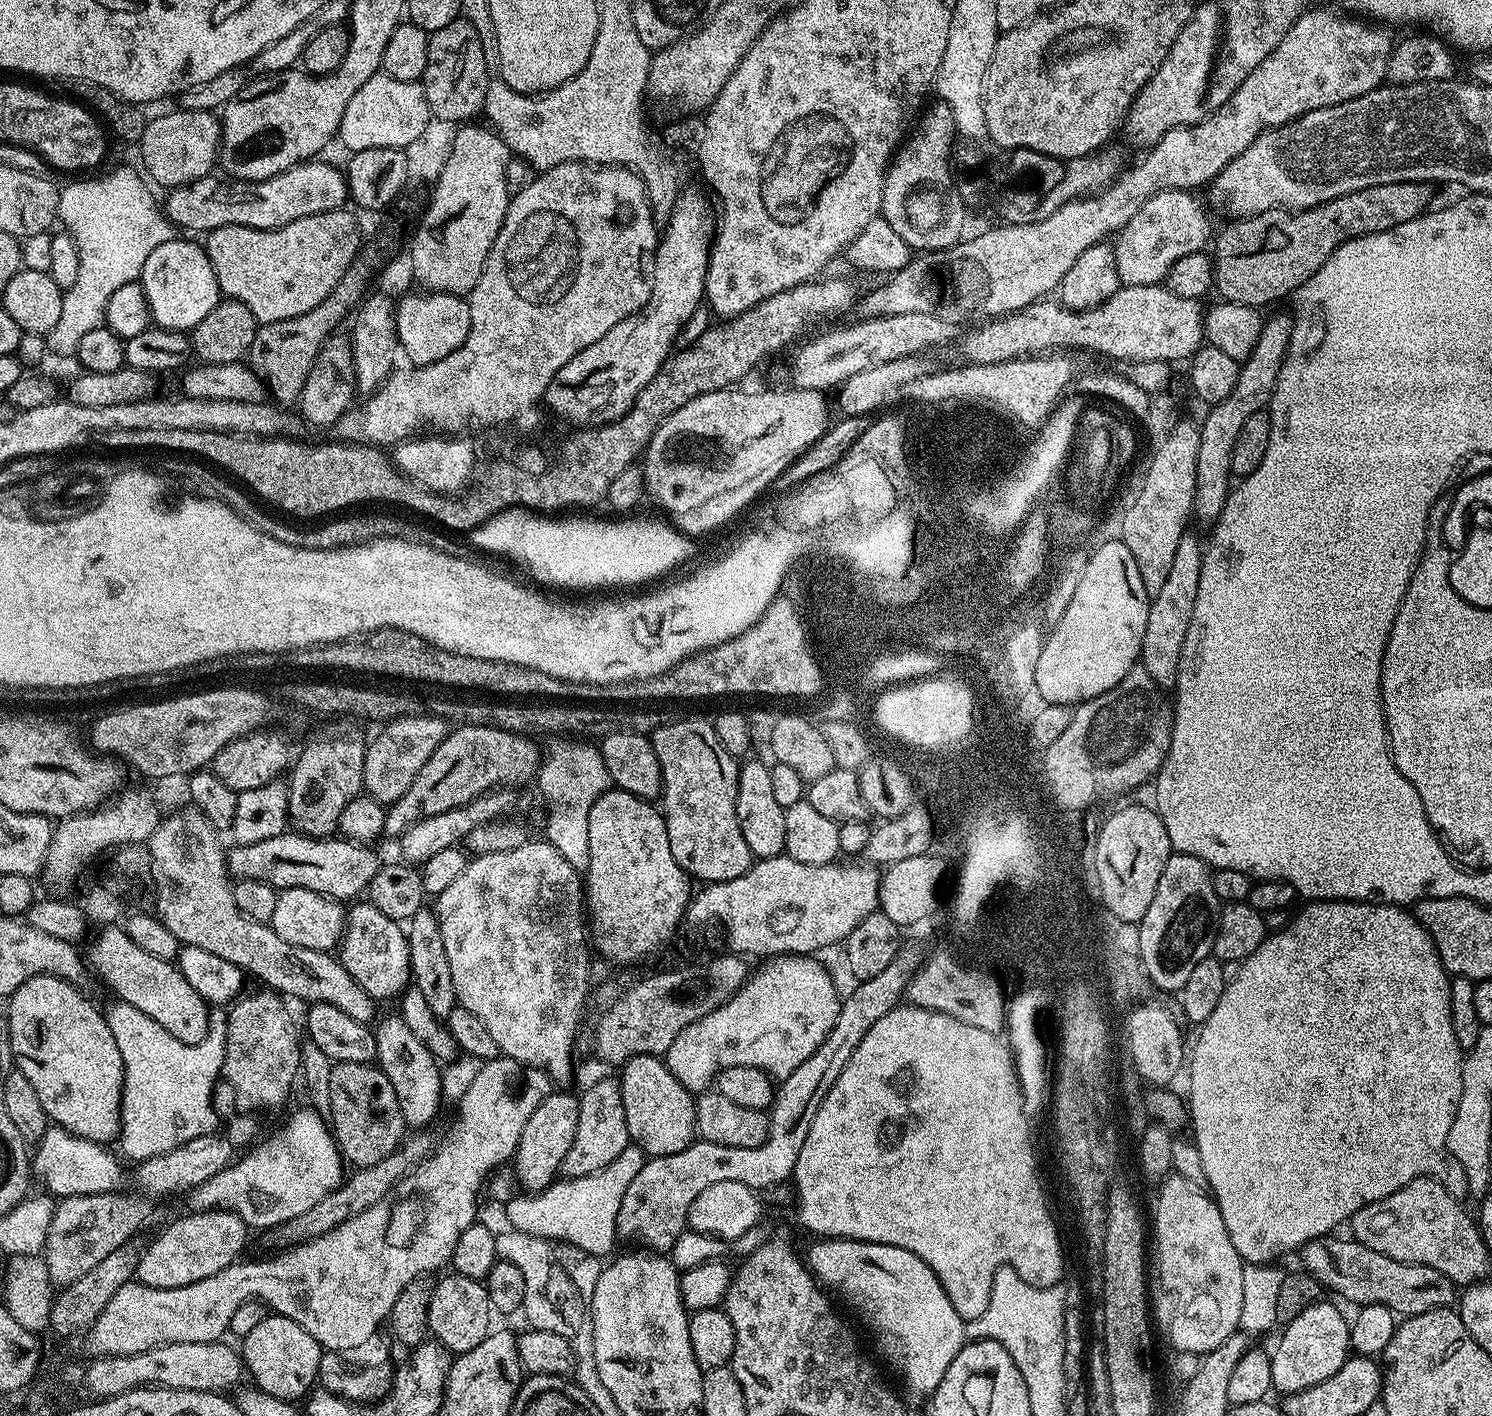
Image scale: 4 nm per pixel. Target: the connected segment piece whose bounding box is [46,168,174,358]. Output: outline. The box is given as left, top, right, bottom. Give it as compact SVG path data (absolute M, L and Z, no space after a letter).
M116 168L105 176L94 177L93 180L73 179L76 180L73 184L60 188L58 220L63 231L72 236L78 246L78 279L74 281L74 286L65 291L62 318L58 318L54 330L50 330L46 337L51 355L75 357L78 342L82 342L89 330L104 324L104 311L106 302L110 302L110 294L115 294L122 286L137 283L141 270L146 266L146 258L150 258L151 252L158 250L162 242L173 239L173 224L165 216L158 200L152 197L153 189L146 183L145 177L137 172L132 168Z

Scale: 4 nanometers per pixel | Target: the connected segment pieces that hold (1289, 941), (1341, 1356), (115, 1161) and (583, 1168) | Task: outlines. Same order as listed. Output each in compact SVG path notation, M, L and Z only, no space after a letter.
M1321 900L1319 902L1308 902L1303 905L1305 908L1285 926L1281 932L1269 935L1254 950L1254 954L1247 956L1239 965L1236 973L1231 973L1230 979L1224 985L1222 999L1218 1006L1210 1013L1210 1018L1199 1025L1196 1036L1196 1045L1190 1048L1190 1068L1192 1073L1188 1076L1188 1092L1186 1091L1186 1104L1190 1109L1191 1135L1198 1154L1202 1154L1202 1170L1208 1179L1206 1188L1213 1200L1216 1201L1218 1210L1222 1214L1222 1222L1226 1222L1226 1234L1230 1234L1230 1242L1234 1242L1234 1250L1244 1259L1245 1265L1271 1265L1276 1262L1279 1256L1287 1252L1295 1253L1304 1247L1306 1242L1319 1240L1322 1236L1335 1233L1339 1224L1347 1225L1352 1215L1362 1210L1367 1204L1372 1204L1377 1198L1394 1194L1394 1190L1402 1190L1410 1181L1418 1179L1419 1176L1431 1176L1439 1181L1442 1187L1456 1199L1464 1200L1471 1195L1469 1183L1466 1177L1466 1170L1459 1164L1458 1158L1449 1150L1450 1125L1454 1123L1454 1114L1458 1110L1458 1098L1462 1098L1462 1066L1464 1065L1465 1053L1458 1046L1458 1038L1454 1038L1454 1026L1450 1014L1450 986L1452 980L1450 973L1444 969L1440 961L1438 950L1430 938L1430 934L1411 911L1394 904L1362 904L1359 900Z
M1317 1302L1302 1310L1298 1318L1283 1325L1280 1345L1272 1358L1272 1387L1280 1394L1301 1392L1310 1386L1326 1382L1346 1363L1350 1355L1348 1342L1349 1317L1343 1316L1332 1304Z
M50 1126L39 1140L35 1141L34 1148L36 1153L33 1151L30 1156L31 1175L35 1179L37 1176L44 1183L43 1191L53 1197L106 1194L117 1191L123 1185L120 1184L124 1180L121 1157L115 1151L112 1153L111 1147L81 1136L72 1136L65 1128Z
M615 1079L596 1080L584 1093L579 1093L580 1109L574 1142L562 1158L559 1175L573 1180L587 1176L606 1167L620 1156L622 1147L622 1113L620 1110L620 1086Z

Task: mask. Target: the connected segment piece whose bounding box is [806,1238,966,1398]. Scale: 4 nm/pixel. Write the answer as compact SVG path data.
M843 1238L813 1241L808 1256L806 1252L808 1271L825 1289L833 1288L864 1319L881 1358L900 1372L905 1386L916 1396L931 1397L966 1343L965 1321L954 1310L934 1272L902 1246Z

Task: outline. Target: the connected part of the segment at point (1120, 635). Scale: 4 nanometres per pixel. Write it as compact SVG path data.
M1113 538L1098 545L1096 553L1089 555L1086 570L1082 570L1082 582L1078 582L1078 590L1074 590L1074 599L1066 614L1062 614L1058 626L1047 633L1042 654L1038 654L1035 695L1040 695L1045 705L1079 706L1118 686L1131 668L1137 667L1142 634L1146 634L1149 599L1146 586L1142 586L1142 574L1138 574L1138 565L1134 563L1134 554L1126 550L1124 541Z

